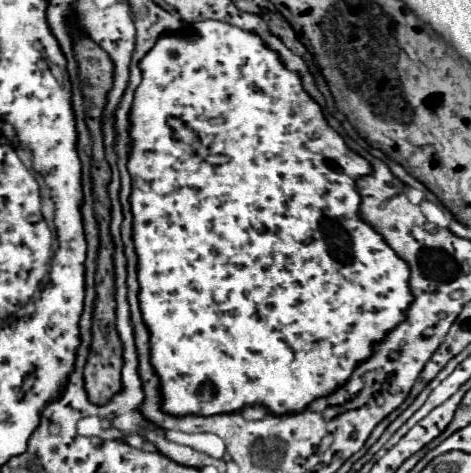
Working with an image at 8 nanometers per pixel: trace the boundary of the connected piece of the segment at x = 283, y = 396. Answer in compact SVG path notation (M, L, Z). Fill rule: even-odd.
M200 20L190 24L186 32L164 32L164 36L156 40L152 50L138 62L138 66L142 70L142 82L134 92L132 110L128 114L132 148L126 166L132 176L132 184L144 180L150 186L150 192L140 192L138 188L132 190L130 208L134 216L134 250L138 254L138 300L144 324L150 332L150 364L160 380L160 410L168 412L170 416L216 416L238 412L244 406L264 406L272 416L300 414L308 404L312 404L312 400L324 398L344 386L352 372L372 356L374 344L384 340L394 326L406 320L406 310L414 300L408 264L360 216L360 194L356 192L356 180L370 174L372 166L368 160L352 152L342 136L326 122L320 106L302 88L300 74L288 70L278 52L268 48L254 32L246 32L218 20ZM172 116L178 116L186 122L186 126L198 132L202 144L210 148L211 154L226 154L220 156L222 162L206 162L202 156L196 156L188 144L172 136L172 128L168 126L168 118Z

